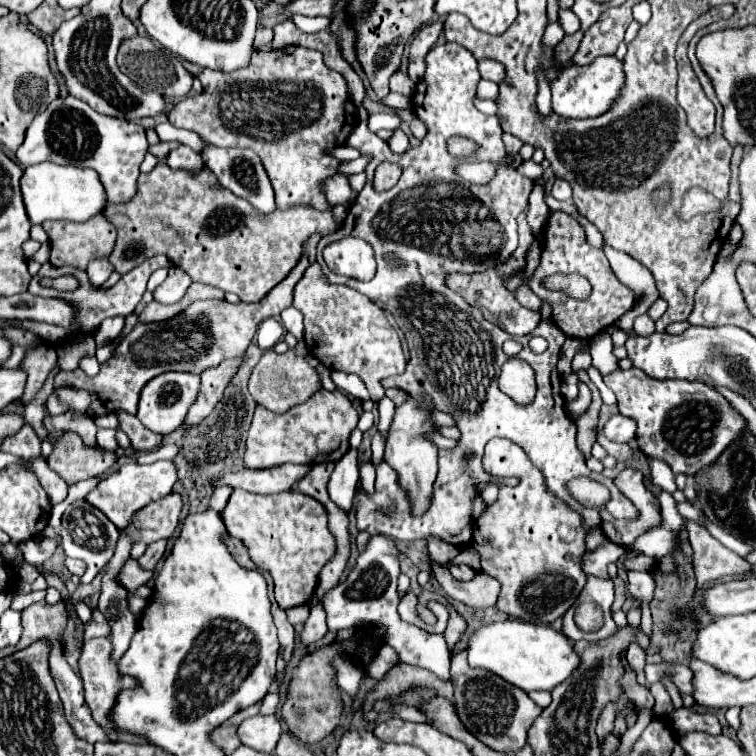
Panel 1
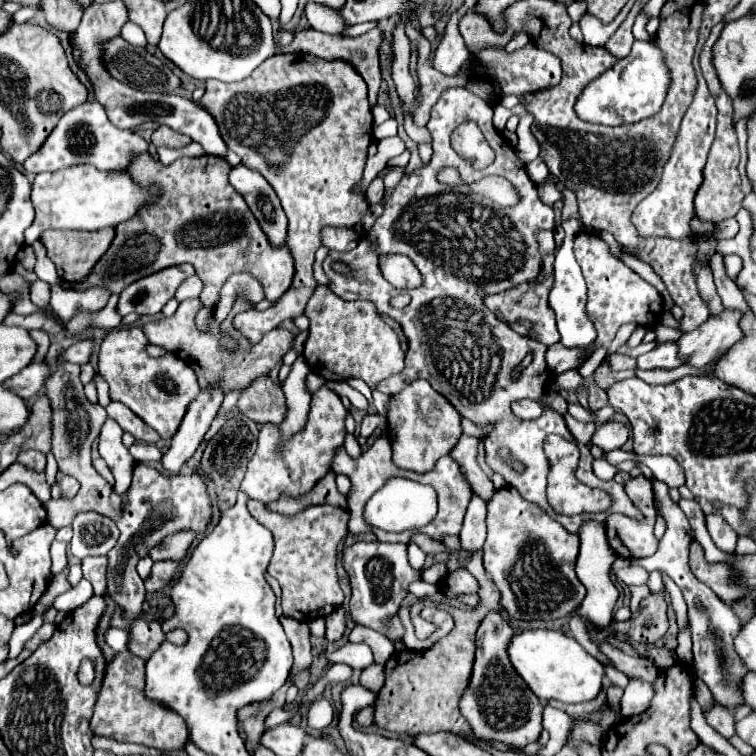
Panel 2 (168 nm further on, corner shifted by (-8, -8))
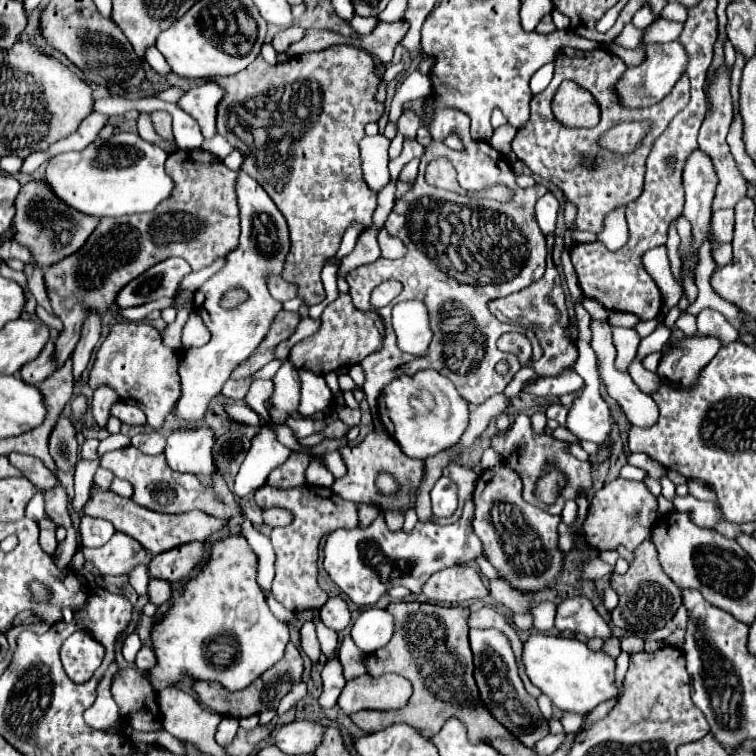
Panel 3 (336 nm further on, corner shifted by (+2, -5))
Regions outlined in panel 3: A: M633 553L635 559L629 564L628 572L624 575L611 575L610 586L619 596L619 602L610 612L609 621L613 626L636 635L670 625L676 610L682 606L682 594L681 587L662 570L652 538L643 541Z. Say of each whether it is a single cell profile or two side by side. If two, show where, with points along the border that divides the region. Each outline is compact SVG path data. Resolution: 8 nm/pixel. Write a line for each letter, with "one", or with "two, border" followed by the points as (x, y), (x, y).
A: one

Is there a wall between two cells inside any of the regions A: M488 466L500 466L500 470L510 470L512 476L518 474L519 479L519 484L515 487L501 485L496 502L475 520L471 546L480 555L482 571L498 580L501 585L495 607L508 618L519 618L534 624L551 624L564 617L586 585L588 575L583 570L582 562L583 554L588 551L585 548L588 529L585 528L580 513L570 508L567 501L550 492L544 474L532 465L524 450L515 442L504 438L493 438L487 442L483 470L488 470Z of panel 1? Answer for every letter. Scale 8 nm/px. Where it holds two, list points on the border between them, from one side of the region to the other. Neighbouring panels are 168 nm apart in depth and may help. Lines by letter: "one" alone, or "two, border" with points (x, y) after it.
A: one

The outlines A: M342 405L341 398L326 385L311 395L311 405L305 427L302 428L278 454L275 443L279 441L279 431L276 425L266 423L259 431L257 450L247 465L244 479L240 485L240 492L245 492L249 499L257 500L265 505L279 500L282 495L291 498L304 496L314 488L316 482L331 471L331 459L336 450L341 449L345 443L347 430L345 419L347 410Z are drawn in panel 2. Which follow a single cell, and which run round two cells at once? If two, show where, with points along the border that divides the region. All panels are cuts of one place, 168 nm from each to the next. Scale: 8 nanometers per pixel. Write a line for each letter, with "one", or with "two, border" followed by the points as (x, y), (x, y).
A: one

